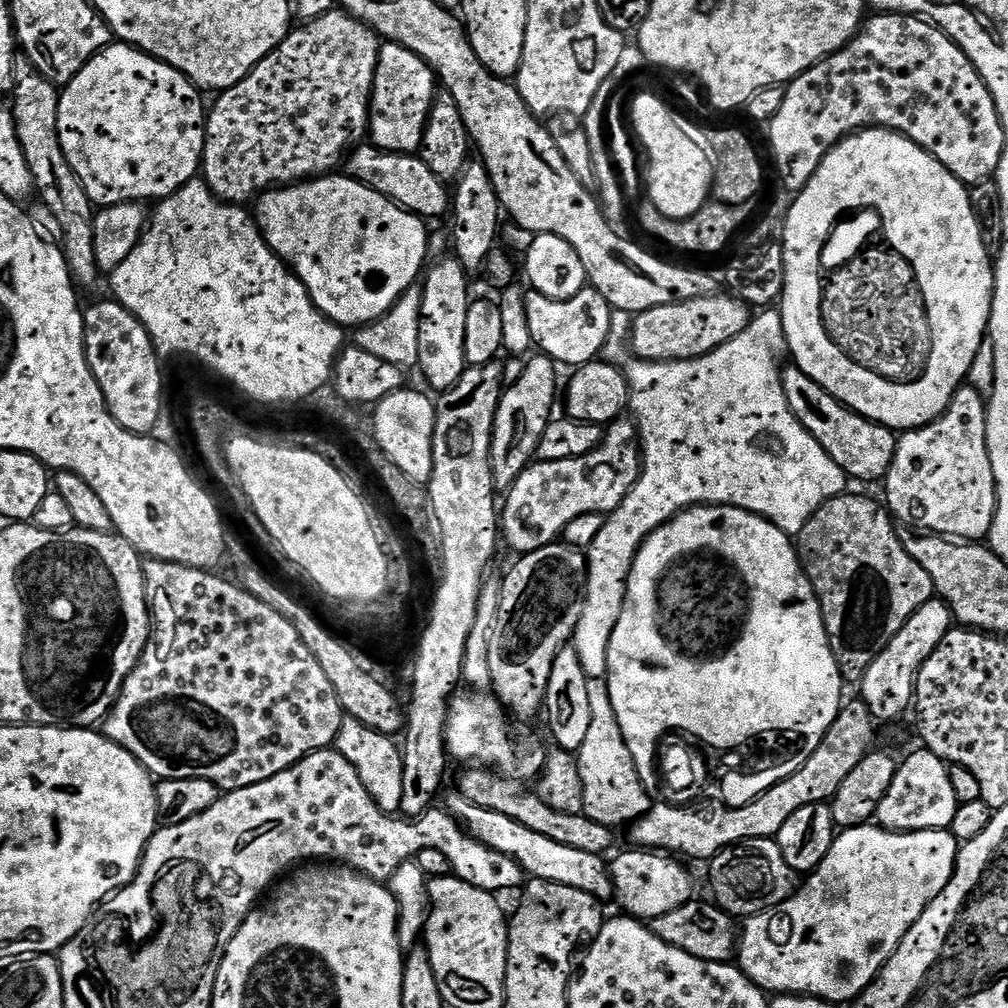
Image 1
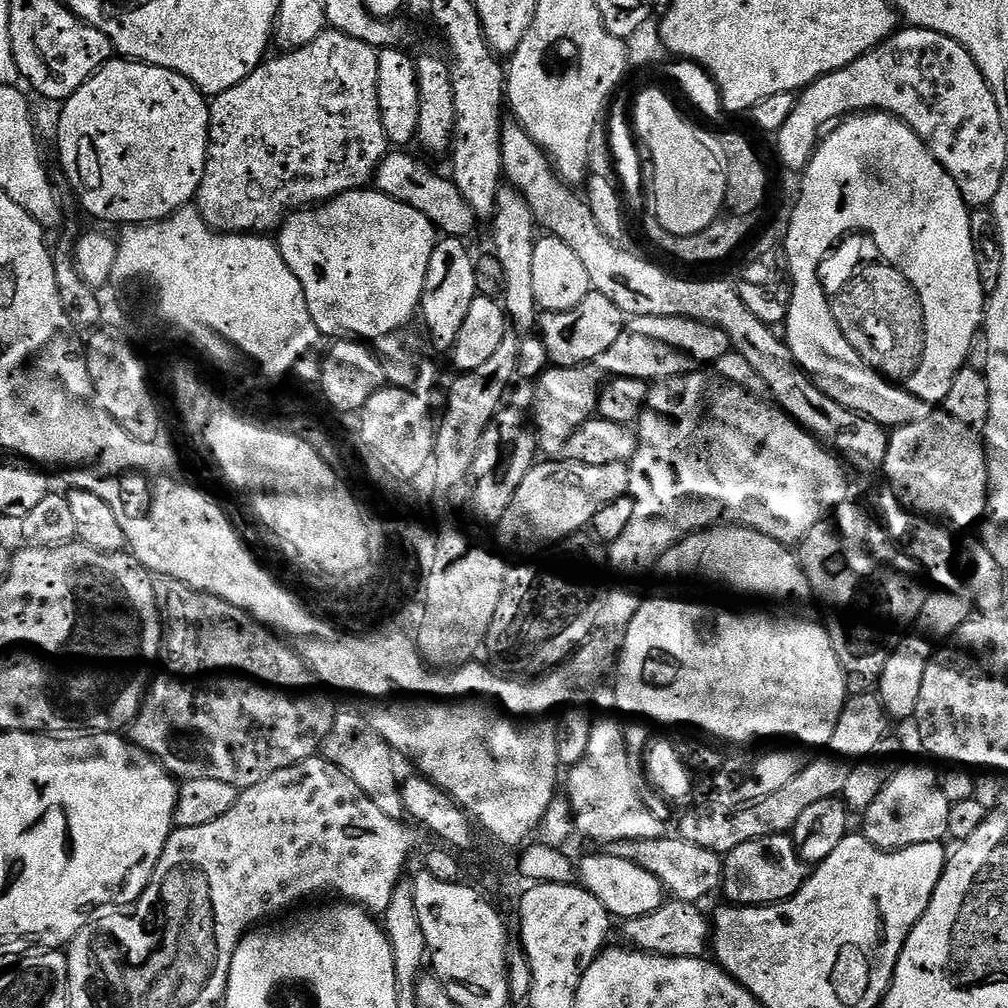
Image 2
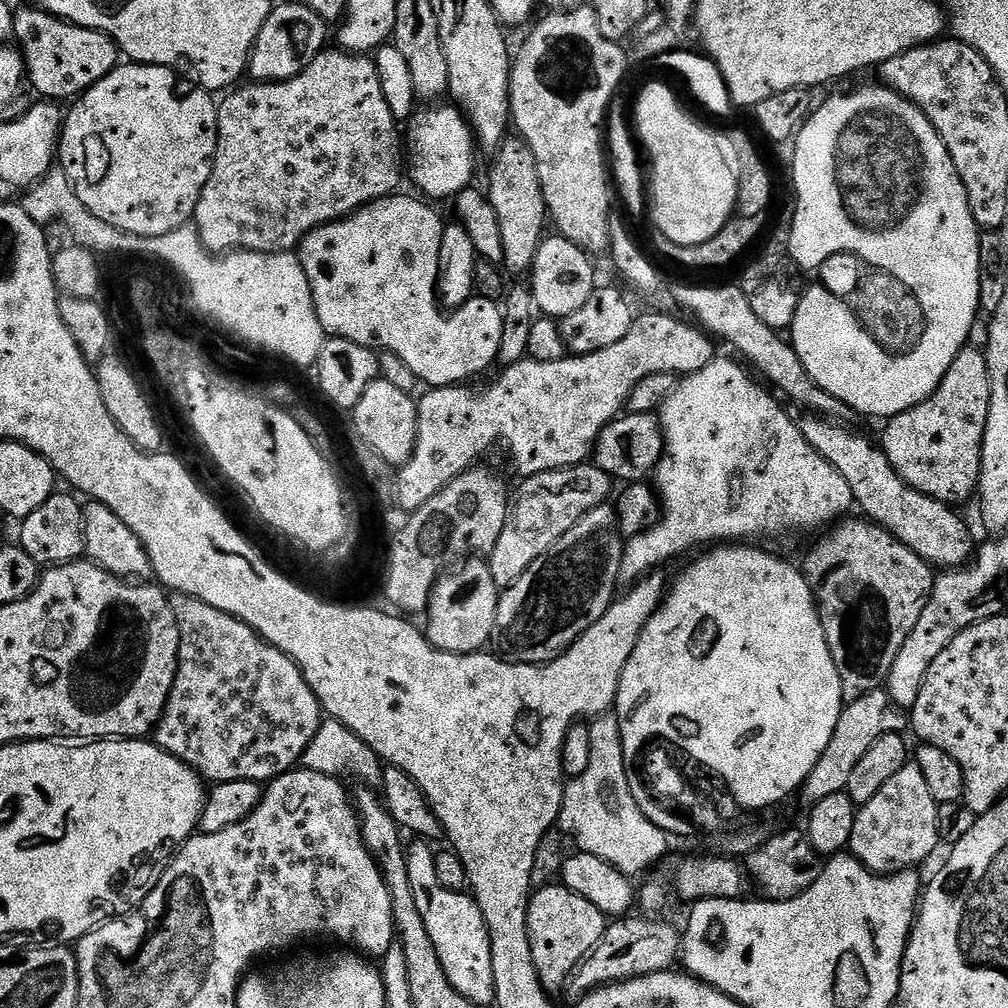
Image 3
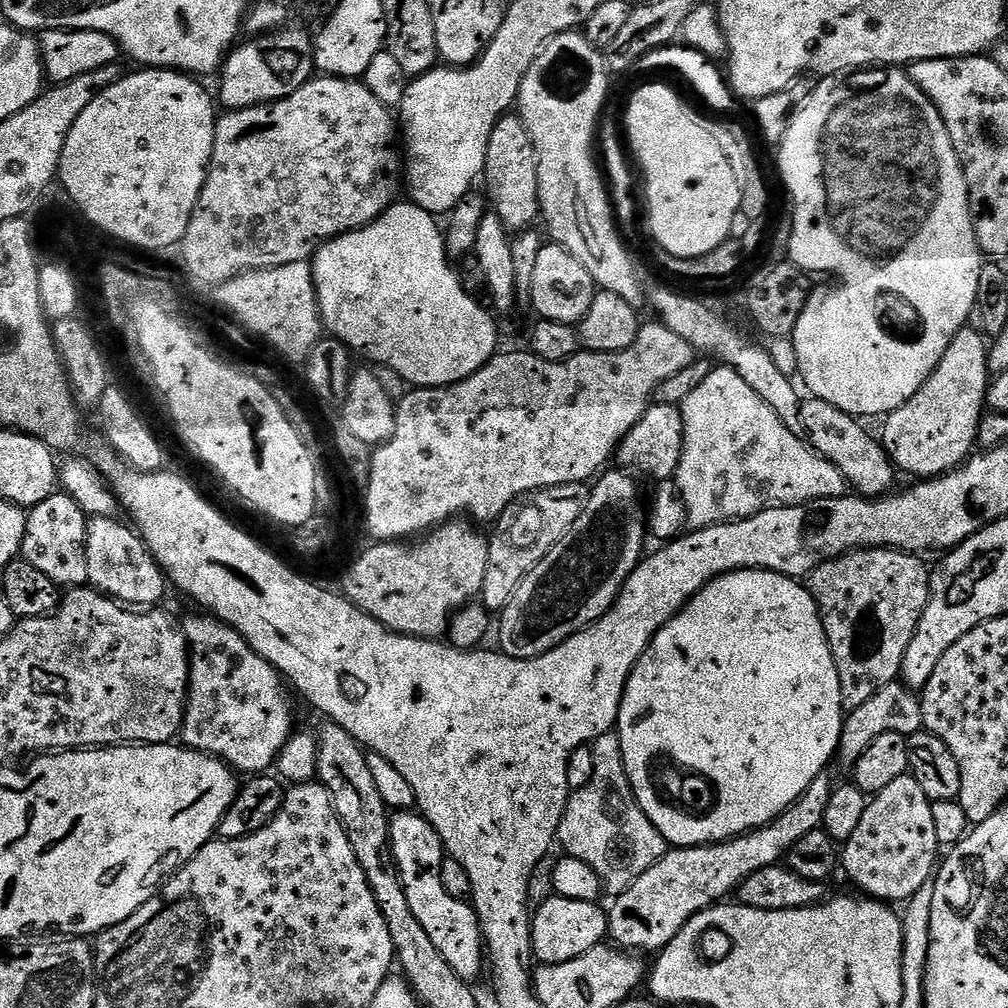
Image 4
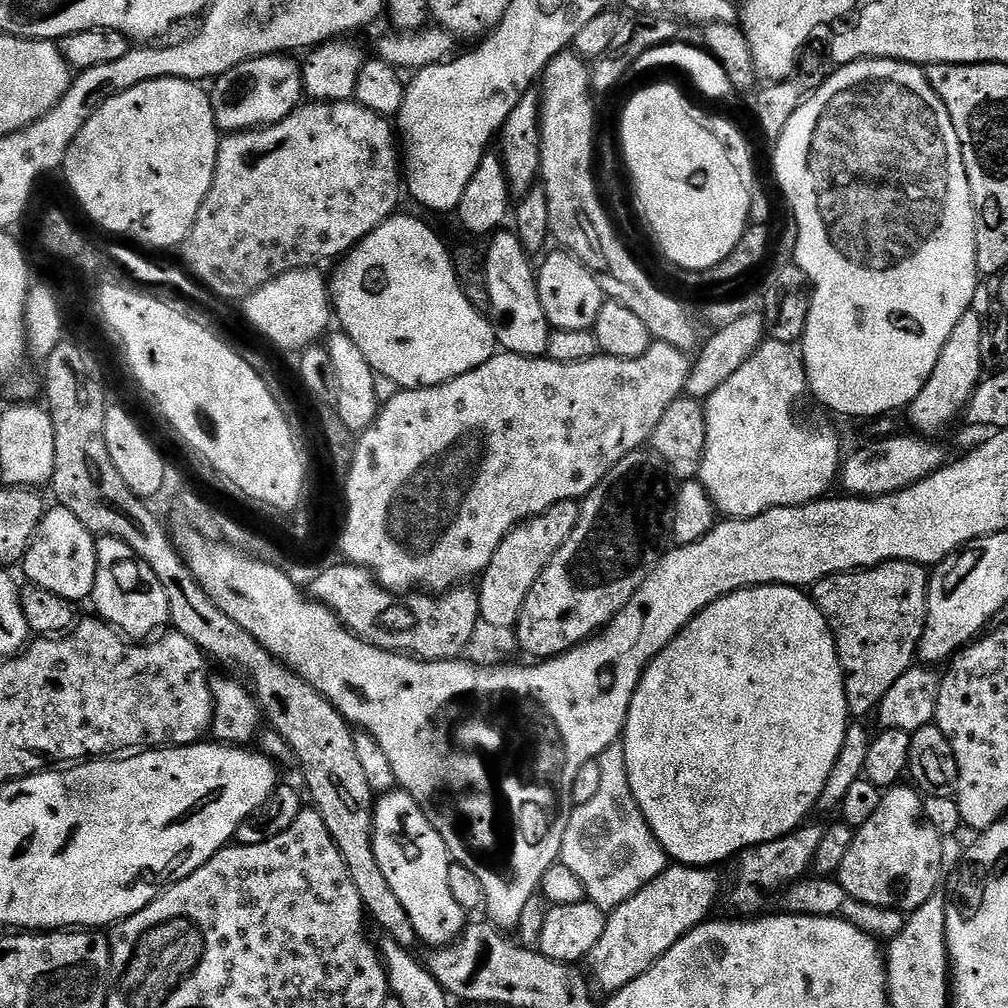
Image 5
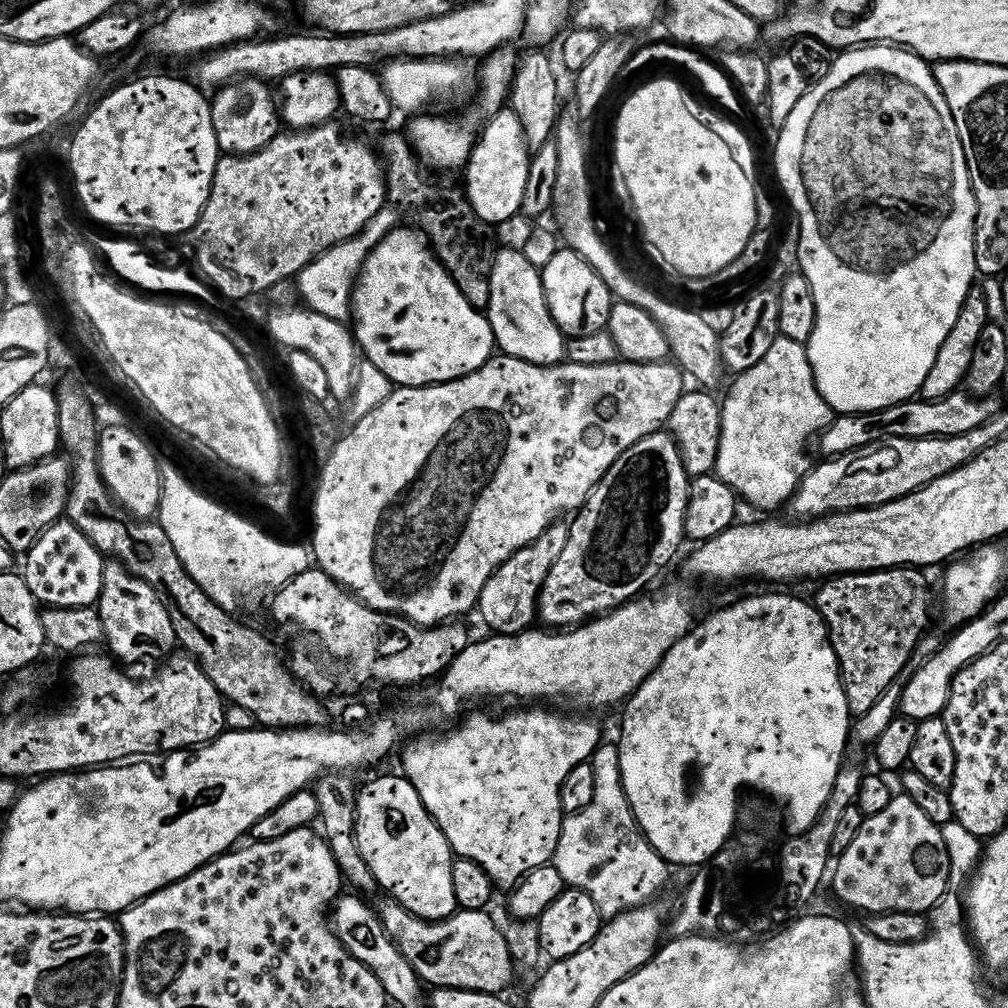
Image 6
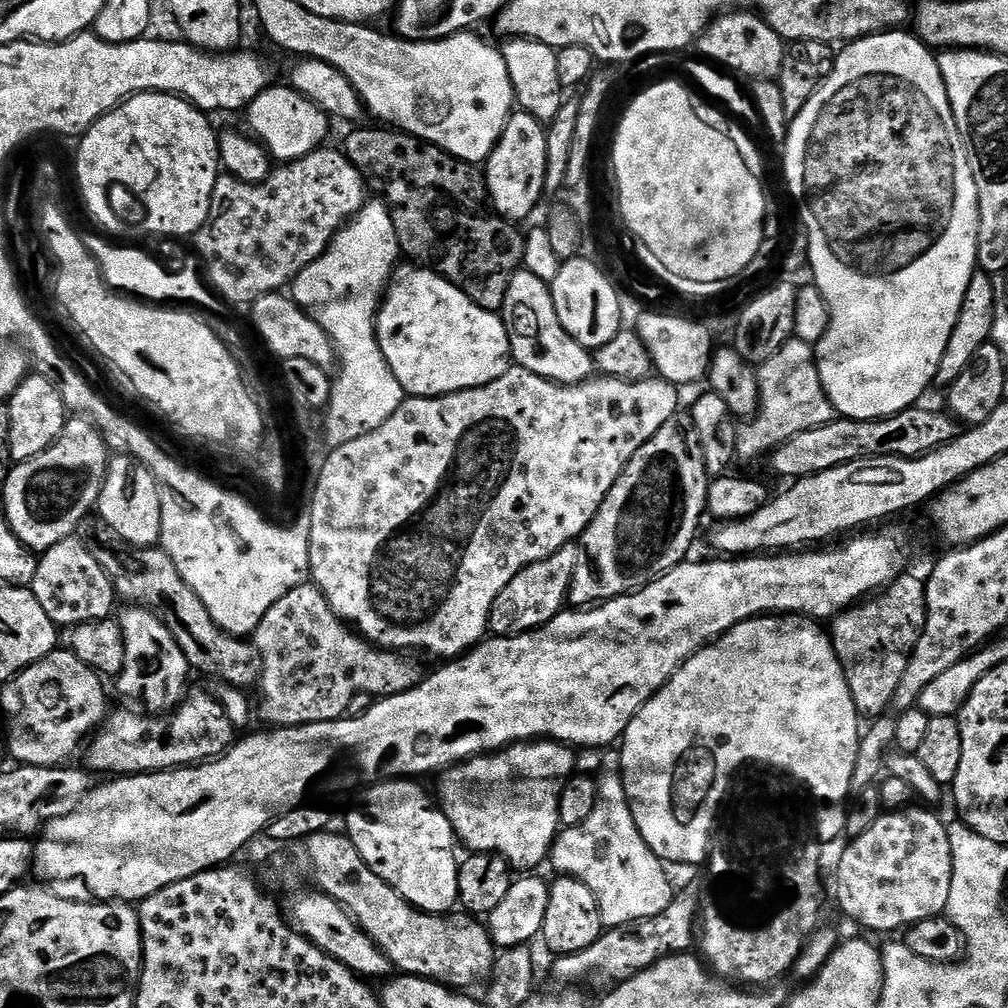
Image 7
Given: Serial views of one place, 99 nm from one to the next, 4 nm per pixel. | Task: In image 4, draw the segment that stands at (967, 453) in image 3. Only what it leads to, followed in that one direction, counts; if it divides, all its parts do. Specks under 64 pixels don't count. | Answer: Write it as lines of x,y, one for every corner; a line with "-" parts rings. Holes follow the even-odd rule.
965,326
960,329
958,334
954,334
950,346
946,346
946,354
942,358
942,362
938,362
938,366
932,371
930,378
926,378
926,382
918,390
918,394
914,394
914,398
910,398
902,406
898,406
898,410
889,412
887,416
883,417
882,445
897,469
901,473
909,472
910,475
916,476
912,478
935,478
943,476
945,472
952,472
973,455
972,447
977,447
980,421
986,415
990,383
988,371
990,344
983,331
973,328

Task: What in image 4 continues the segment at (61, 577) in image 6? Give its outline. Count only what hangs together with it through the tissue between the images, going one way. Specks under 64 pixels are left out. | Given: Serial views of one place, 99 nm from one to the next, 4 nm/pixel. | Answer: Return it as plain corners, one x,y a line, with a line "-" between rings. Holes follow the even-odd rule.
54,494
46,502
27,509
25,537
22,538
20,556
30,562
46,578
50,578
61,589
79,588
88,584
86,570
86,542
88,541
89,517
85,516
82,506
66,494

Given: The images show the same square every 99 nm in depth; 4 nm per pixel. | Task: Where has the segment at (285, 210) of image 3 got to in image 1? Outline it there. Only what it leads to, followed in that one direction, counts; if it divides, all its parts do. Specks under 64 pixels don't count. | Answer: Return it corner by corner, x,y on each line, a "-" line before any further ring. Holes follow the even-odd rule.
333,10
322,14
317,20
310,20
293,27
288,36
274,51
262,58
242,82
223,89
216,100
216,105
211,105
206,116
206,135
204,138
204,159
202,161
202,177
210,186
210,190
219,200
226,204
247,205
257,197
268,191
269,188
286,184
299,184
306,180
314,180
317,176
326,176
337,171
349,151
356,147
368,136
368,108
372,104
372,87
376,77
376,67
380,57
382,41
371,28
367,28
360,20
355,20
343,10

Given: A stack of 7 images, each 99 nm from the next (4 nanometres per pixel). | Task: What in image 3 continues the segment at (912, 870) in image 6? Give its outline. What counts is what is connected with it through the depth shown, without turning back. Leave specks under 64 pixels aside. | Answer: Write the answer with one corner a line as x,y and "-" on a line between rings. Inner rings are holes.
909,762
870,798
870,802
859,805
856,817
854,818
854,830
850,834
848,848
851,855
855,856
862,866
869,868
877,876
892,876
896,872
906,872
915,869
916,864
920,864
935,848
941,847
940,835
938,834
938,810
940,805
937,804
934,794
930,794
926,786
926,778
922,775
922,770
915,762

